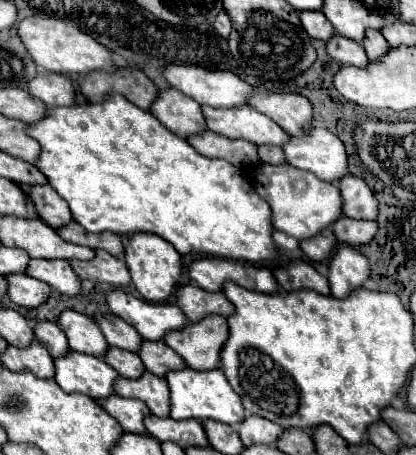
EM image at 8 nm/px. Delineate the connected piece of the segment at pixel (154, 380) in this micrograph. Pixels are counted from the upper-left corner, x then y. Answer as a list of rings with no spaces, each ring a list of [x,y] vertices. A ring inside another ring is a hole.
[[[143,372],[135,380],[119,376],[117,384],[113,384],[113,390],[119,396],[143,400],[159,418],[169,416],[169,386],[161,376],[153,376],[151,372]]]

